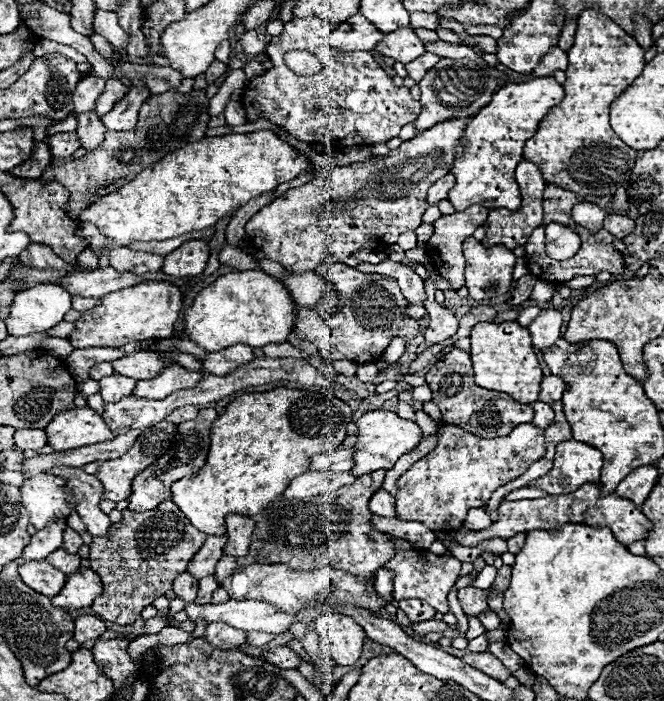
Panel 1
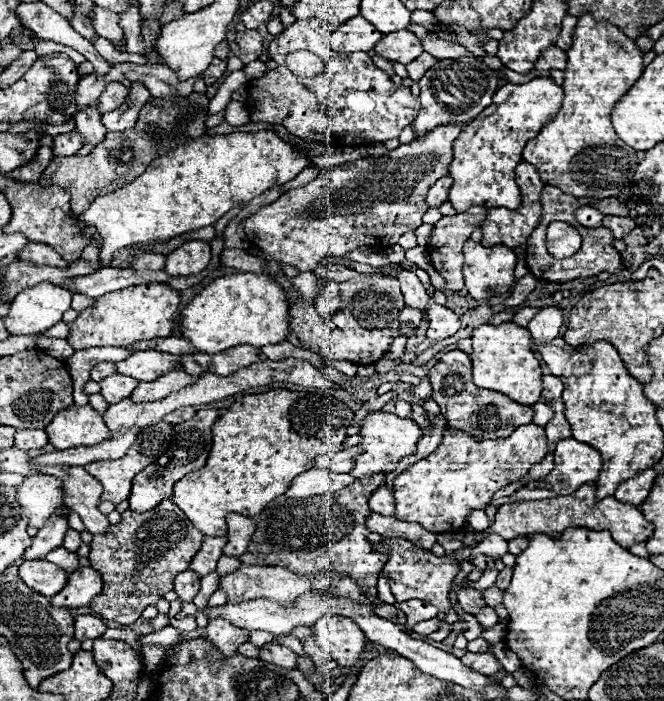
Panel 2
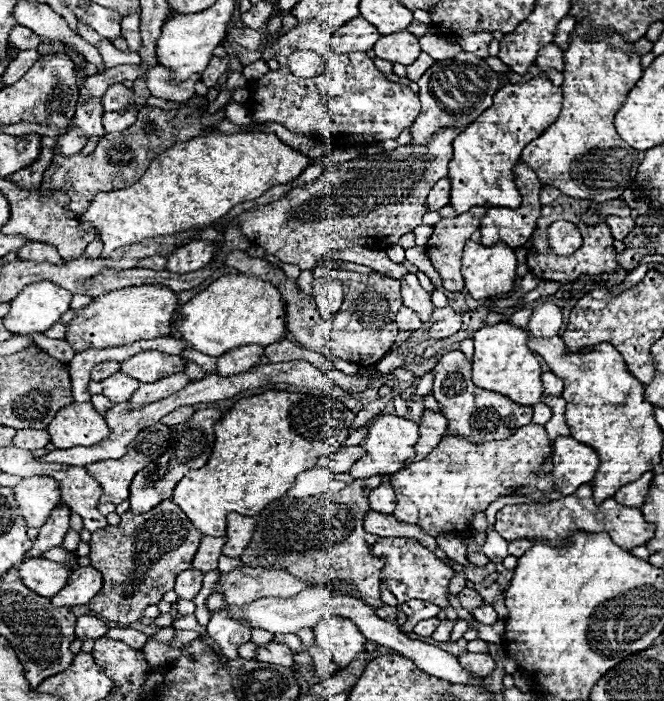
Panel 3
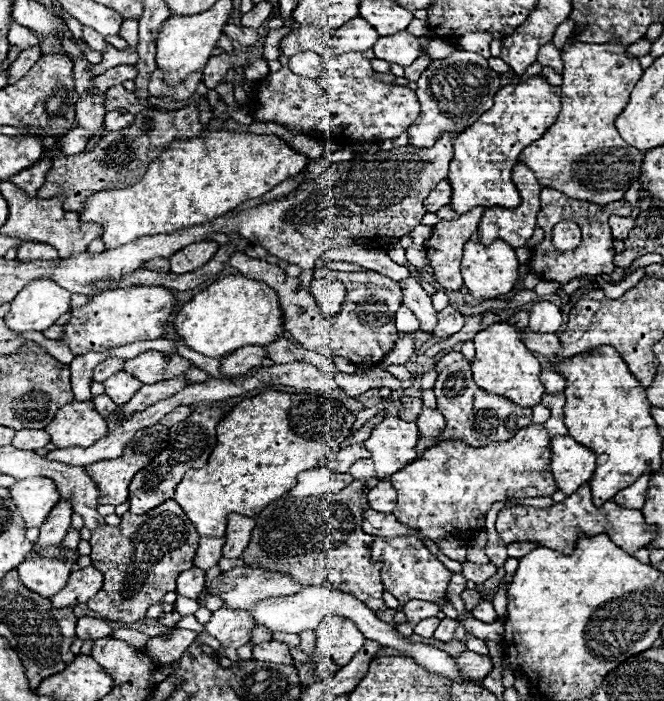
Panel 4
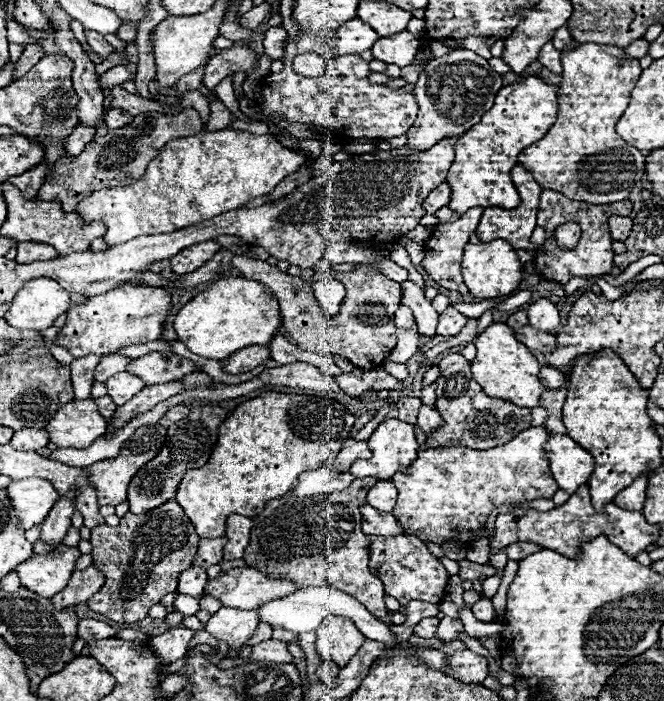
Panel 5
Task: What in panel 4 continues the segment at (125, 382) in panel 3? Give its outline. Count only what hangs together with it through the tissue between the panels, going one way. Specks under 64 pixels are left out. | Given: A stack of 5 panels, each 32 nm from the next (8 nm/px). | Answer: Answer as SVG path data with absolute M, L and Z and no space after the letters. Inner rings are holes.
M118 372L110 378L106 378L106 382L102 382L104 388L106 388L106 396L112 398L112 402L116 404L126 404L134 392L142 386L142 382L130 374L124 374L124 372Z

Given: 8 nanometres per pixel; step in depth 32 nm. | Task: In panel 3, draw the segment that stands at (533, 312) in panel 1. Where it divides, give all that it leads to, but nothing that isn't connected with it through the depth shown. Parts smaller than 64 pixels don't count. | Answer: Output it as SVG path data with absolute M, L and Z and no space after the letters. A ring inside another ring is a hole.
M532 309L518 310L516 314L512 314L512 316L510 316L510 324L518 326L518 328L526 328L532 313Z

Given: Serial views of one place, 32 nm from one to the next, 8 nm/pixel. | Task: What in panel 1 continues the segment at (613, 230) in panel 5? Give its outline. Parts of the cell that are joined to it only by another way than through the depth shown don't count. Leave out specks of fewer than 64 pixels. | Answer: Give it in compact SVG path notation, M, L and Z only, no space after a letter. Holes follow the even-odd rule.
M610 214L610 218L606 218L606 222L604 222L604 228L616 238L624 238L634 230L634 220L628 216Z

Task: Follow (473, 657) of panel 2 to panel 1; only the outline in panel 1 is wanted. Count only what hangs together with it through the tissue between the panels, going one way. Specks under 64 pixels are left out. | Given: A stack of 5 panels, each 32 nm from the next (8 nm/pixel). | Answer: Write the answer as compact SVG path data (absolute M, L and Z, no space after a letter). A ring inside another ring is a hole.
M468 652L466 656L462 656L462 660L500 682L504 682L508 676L512 676L512 672L490 652Z

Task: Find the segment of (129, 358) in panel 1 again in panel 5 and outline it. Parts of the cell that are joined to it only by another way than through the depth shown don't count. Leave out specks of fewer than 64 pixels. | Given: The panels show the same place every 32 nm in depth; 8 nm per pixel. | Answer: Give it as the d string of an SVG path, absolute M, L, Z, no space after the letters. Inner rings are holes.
M150 352L146 356L132 360L126 366L126 372L142 378L146 384L182 380L186 374L194 370L198 370L198 366L192 360L172 352Z

